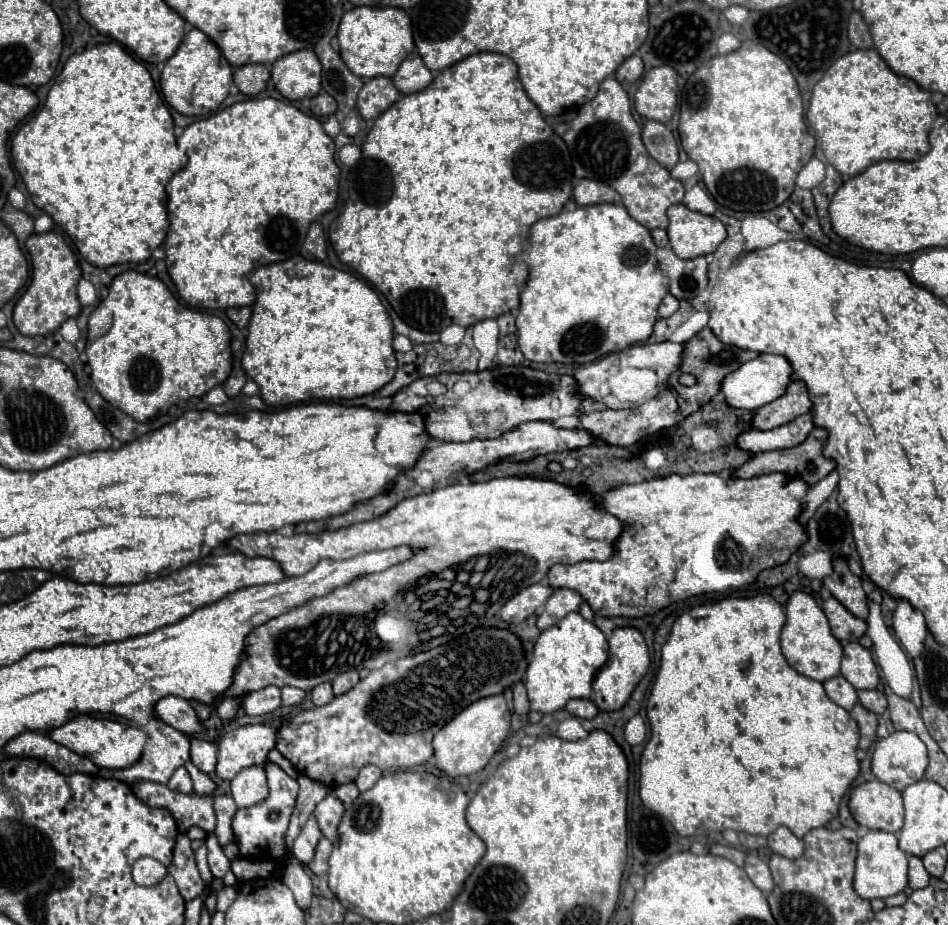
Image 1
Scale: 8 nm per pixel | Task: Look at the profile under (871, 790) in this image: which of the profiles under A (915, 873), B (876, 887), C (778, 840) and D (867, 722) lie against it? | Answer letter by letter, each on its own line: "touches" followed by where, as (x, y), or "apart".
A: apart
B: touches (881, 829)
C: apart
D: apart

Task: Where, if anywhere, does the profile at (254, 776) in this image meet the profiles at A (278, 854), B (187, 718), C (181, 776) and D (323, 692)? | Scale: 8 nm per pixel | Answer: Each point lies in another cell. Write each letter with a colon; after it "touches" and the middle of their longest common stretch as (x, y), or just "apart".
A: touches (267, 791)
B: apart
C: apart
D: apart

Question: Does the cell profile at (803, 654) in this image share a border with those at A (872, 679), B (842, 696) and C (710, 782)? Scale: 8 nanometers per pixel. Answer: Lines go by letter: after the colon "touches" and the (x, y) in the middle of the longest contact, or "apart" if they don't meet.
A: touches (841, 661)
B: touches (830, 677)
C: touches (789, 663)

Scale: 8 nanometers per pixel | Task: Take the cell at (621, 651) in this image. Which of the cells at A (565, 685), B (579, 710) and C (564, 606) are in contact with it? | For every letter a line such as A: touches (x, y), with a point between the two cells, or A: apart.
A: touches (601, 667)
B: touches (595, 704)
C: apart

